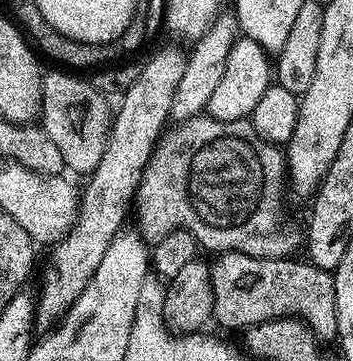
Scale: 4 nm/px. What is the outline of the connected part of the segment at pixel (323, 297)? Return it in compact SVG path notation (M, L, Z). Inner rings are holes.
M225 252L216 263L212 263L213 272L213 318L229 330L257 326L260 322L271 322L274 318L296 318L305 323L318 339L336 339L337 313L335 312L335 284L328 270L314 266L308 260L296 262L293 256L283 258L256 258L239 252Z

